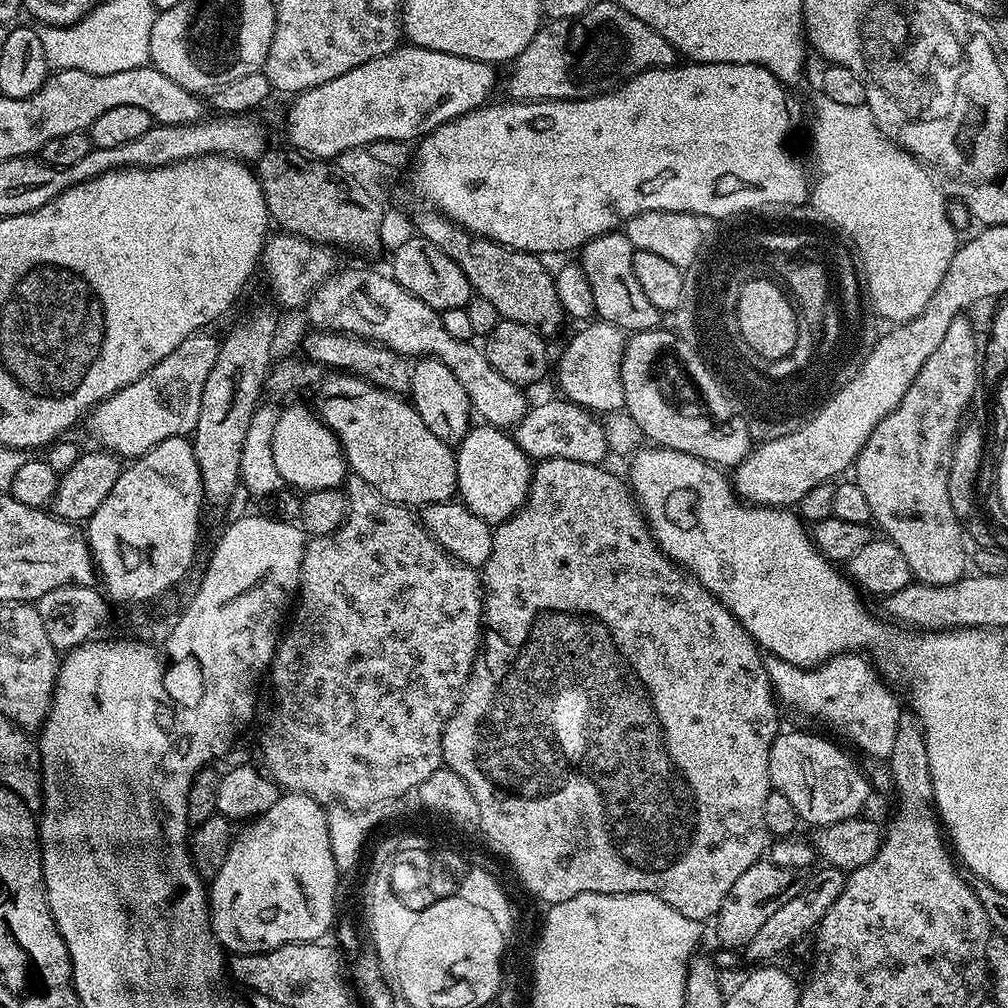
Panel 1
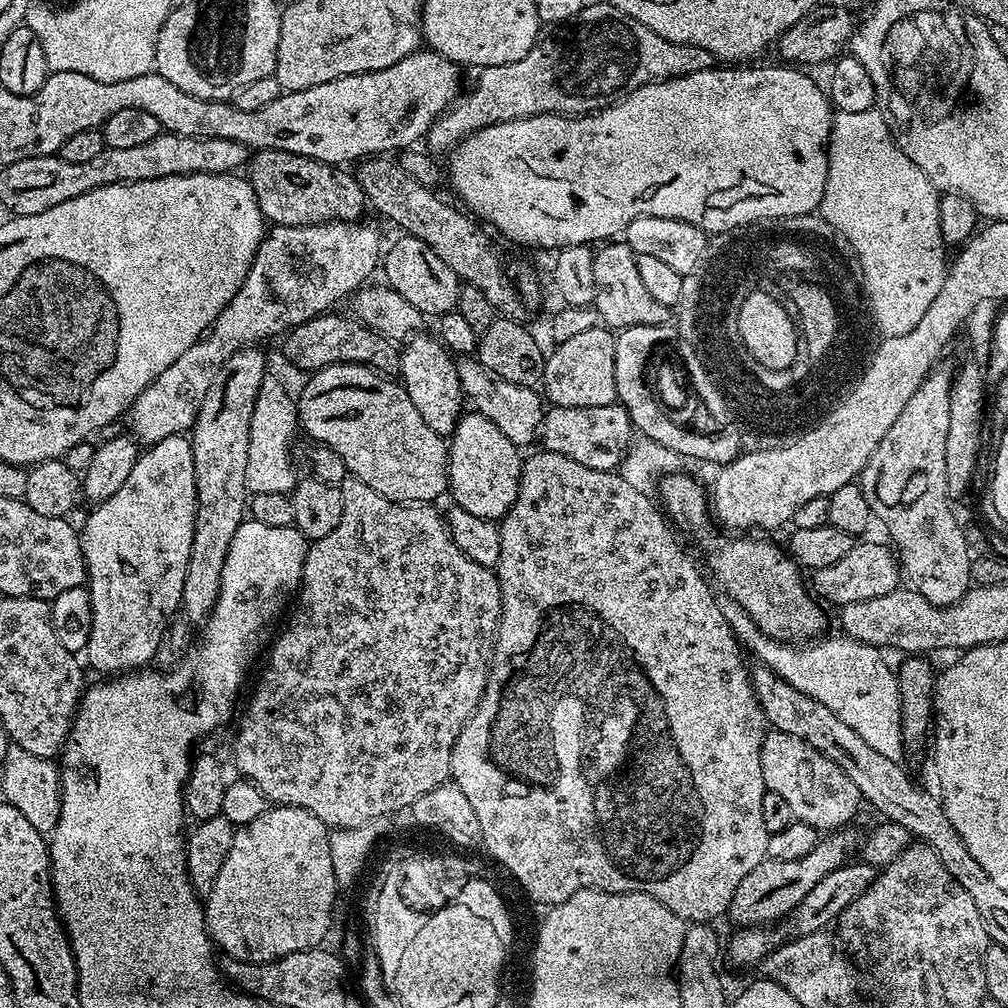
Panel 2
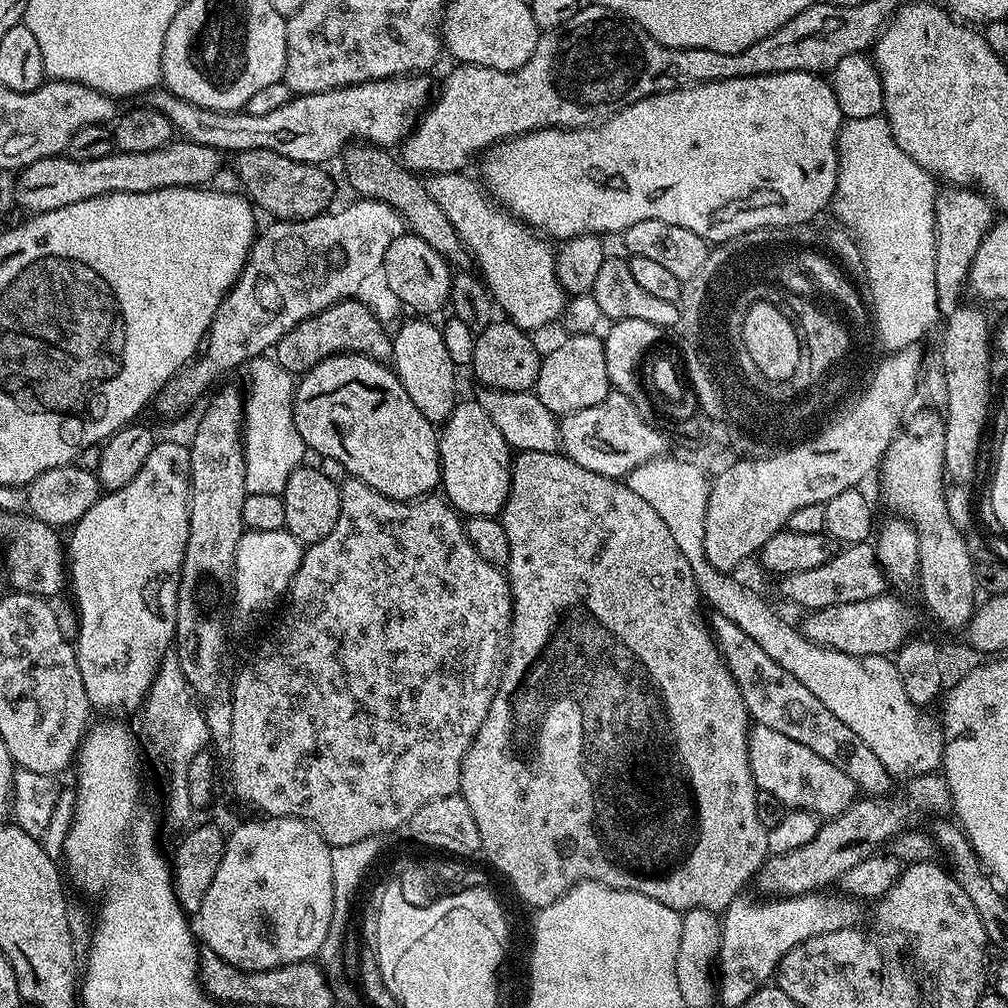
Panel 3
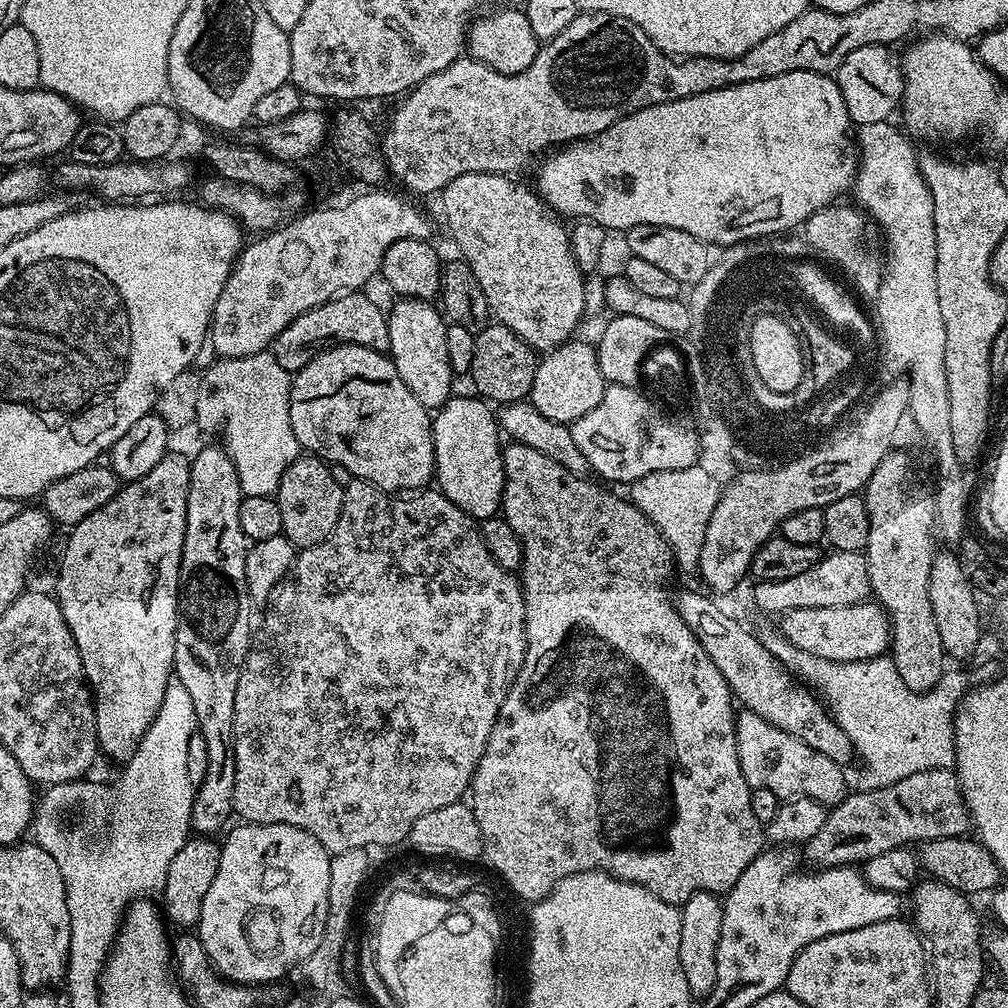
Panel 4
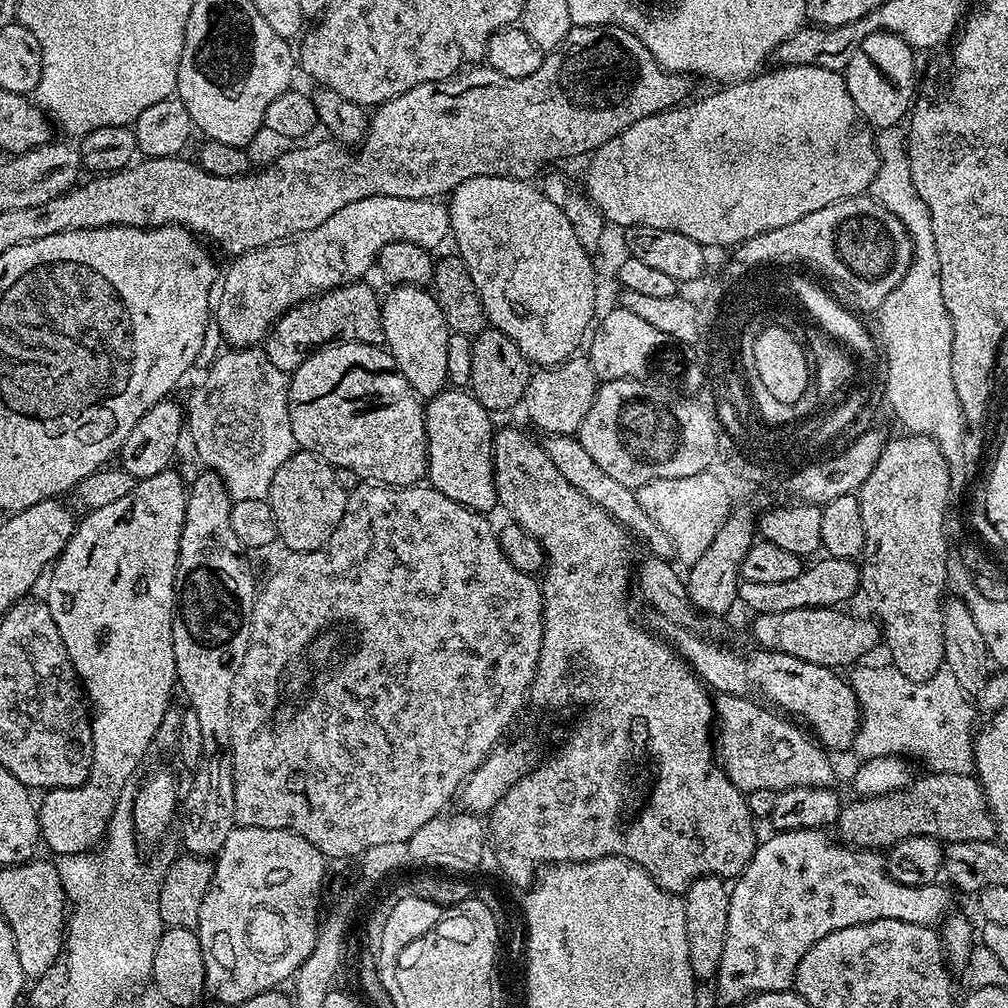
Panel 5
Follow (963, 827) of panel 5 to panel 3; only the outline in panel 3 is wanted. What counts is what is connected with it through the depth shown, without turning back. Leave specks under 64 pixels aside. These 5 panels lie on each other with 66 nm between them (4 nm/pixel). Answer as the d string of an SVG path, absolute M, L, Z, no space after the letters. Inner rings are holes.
M936 772L916 774L907 781L900 796L889 794L879 798L857 798L841 816L825 819L818 834L792 852L769 855L754 877L761 897L805 896L807 892L827 889L827 884L840 882L854 866L879 853L899 832L912 830L923 816L932 811L944 814L951 809L952 795L943 775Z

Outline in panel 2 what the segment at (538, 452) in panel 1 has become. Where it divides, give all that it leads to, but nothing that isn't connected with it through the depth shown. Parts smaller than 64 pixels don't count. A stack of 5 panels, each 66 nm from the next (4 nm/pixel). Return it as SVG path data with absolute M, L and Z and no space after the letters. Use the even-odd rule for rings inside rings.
M617 402L610 406L549 407L540 424L538 440L544 443L541 444L543 451L566 454L566 458L574 458L574 462L582 462L582 466L590 466L590 470L610 472L619 469L633 436L630 418L624 407Z

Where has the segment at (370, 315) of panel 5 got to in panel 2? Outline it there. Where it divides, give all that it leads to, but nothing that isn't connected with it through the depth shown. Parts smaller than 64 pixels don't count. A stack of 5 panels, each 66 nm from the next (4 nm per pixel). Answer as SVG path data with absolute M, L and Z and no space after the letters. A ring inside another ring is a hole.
M332 315L307 320L283 337L284 356L294 367L301 368L304 374L311 374L331 364L364 364L382 376L399 377L401 349L393 341L378 335L351 315Z

